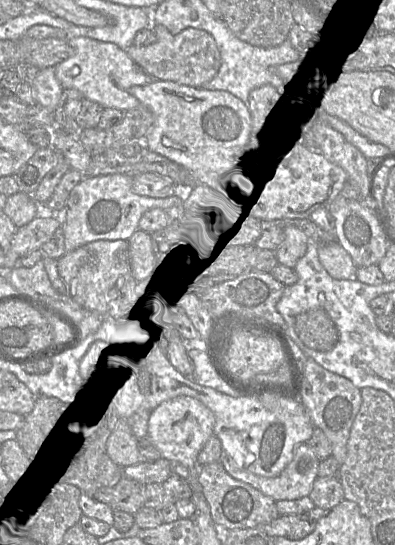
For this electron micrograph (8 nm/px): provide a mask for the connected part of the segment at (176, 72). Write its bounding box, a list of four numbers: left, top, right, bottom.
[126,25,221,88]

